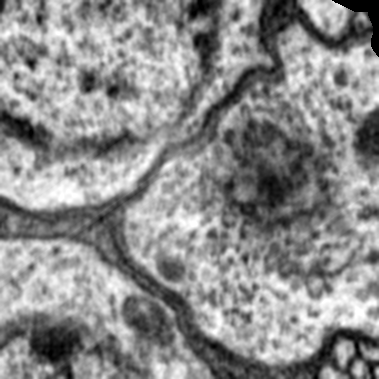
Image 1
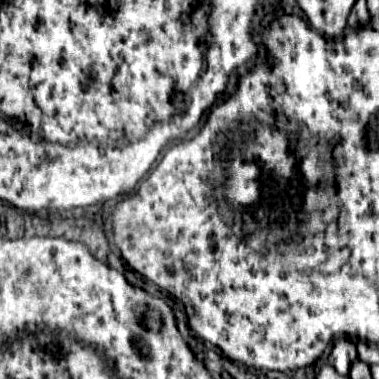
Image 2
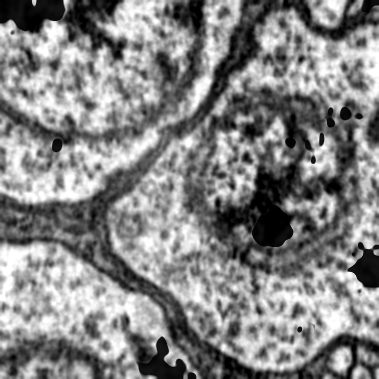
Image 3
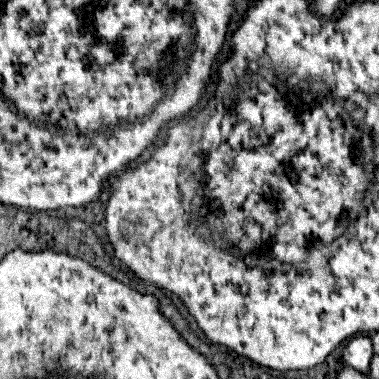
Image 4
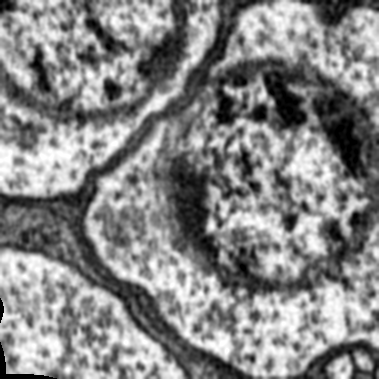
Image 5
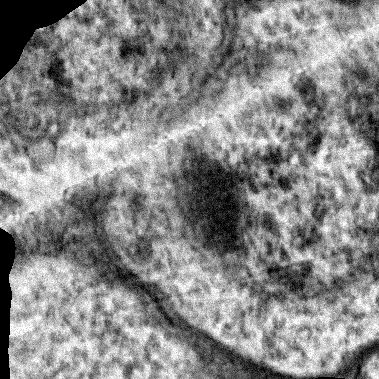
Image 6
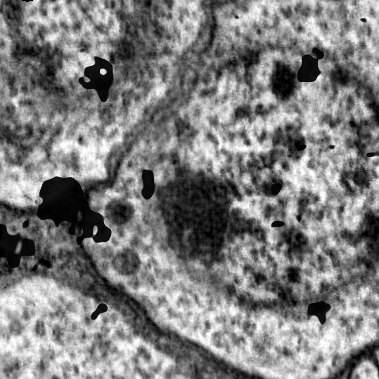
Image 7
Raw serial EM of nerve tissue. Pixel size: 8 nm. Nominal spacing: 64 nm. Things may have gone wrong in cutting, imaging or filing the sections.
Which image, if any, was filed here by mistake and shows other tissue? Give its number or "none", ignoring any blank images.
none

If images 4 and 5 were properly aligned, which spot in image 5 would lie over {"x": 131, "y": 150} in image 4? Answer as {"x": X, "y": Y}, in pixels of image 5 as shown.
{"x": 124, "y": 149}

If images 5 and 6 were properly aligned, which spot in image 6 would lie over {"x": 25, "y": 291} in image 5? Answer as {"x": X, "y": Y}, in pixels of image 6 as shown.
{"x": 56, "y": 291}

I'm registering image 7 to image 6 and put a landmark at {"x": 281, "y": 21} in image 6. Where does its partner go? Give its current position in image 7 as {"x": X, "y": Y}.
{"x": 269, "y": 21}

